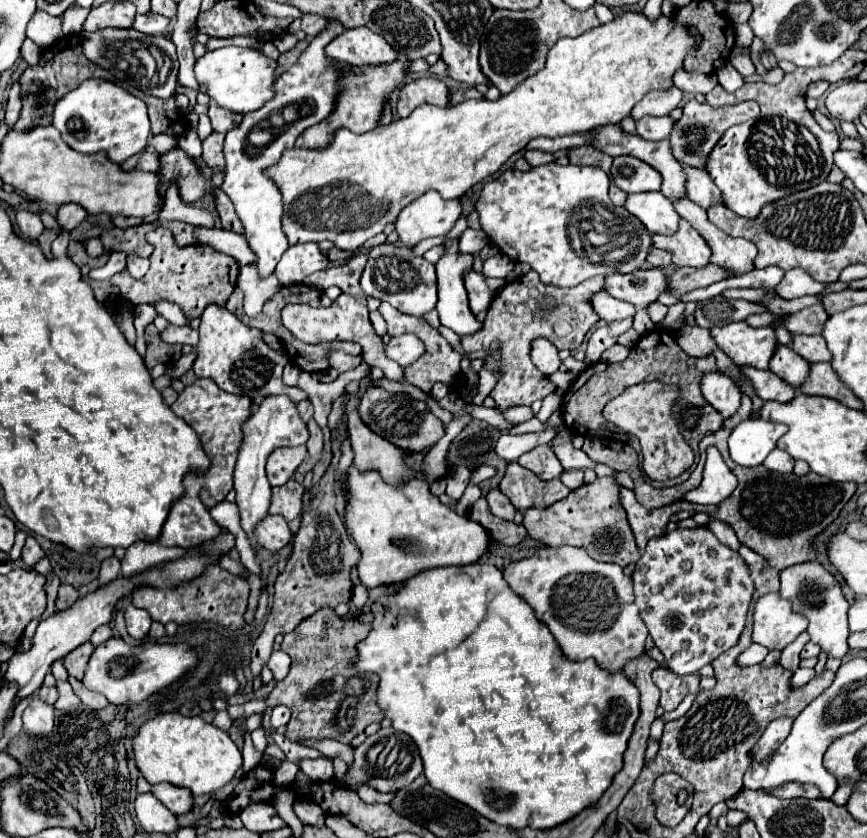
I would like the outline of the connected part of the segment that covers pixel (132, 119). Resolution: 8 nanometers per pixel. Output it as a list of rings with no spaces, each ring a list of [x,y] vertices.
[[[87,79],[59,99],[53,115],[53,127],[61,131],[63,141],[71,149],[87,155],[105,151],[113,163],[123,163],[125,159],[141,153],[151,135],[147,105],[123,87],[101,79]]]

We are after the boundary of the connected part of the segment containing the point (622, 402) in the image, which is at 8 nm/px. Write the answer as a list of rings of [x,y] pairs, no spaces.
[[[659,381],[651,383],[637,383],[627,387],[619,397],[607,403],[603,415],[607,421],[615,423],[627,433],[633,433],[641,441],[643,453],[655,453],[655,463],[671,463],[671,475],[681,475],[687,471],[693,461],[695,453],[683,439],[675,419],[673,419],[673,405],[679,399],[679,387],[665,385]]]

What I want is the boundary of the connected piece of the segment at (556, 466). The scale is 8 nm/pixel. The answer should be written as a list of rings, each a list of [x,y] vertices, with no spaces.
[[[541,445],[523,457],[519,457],[519,465],[525,469],[531,469],[539,479],[549,481],[549,479],[559,479],[563,473],[563,467],[557,459],[557,455],[551,451],[549,445]]]

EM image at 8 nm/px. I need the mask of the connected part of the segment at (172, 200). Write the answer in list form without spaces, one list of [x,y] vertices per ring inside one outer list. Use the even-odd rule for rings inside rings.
[[[171,185],[167,191],[167,201],[159,213],[159,219],[163,219],[163,221],[187,221],[187,223],[201,225],[201,227],[215,227],[213,213],[207,207],[205,207],[205,213],[201,213],[201,209],[197,209],[195,205],[185,205],[177,195],[175,185]]]

